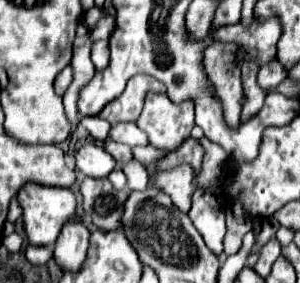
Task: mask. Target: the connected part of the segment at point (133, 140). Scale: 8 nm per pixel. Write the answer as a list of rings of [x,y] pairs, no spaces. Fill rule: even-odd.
[[[133,122],[115,124],[115,126],[111,128],[109,138],[111,138],[113,142],[121,142],[121,144],[127,144],[127,146],[131,146],[131,148],[135,148],[135,146],[147,146],[147,144],[149,144],[145,132],[141,132],[141,130],[137,128],[137,124],[133,124]]]

